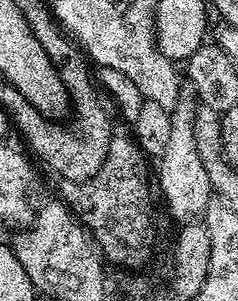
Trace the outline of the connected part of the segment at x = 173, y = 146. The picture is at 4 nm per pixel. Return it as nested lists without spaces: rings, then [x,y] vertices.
[[[182,92],[171,111],[171,136],[167,142],[167,151],[159,158],[155,169],[155,181],[159,193],[165,196],[165,205],[169,213],[178,223],[193,223],[204,214],[209,206],[209,198],[214,196],[214,189],[208,182],[206,168],[199,159],[198,148],[195,145],[195,115],[198,102],[194,94]]]

